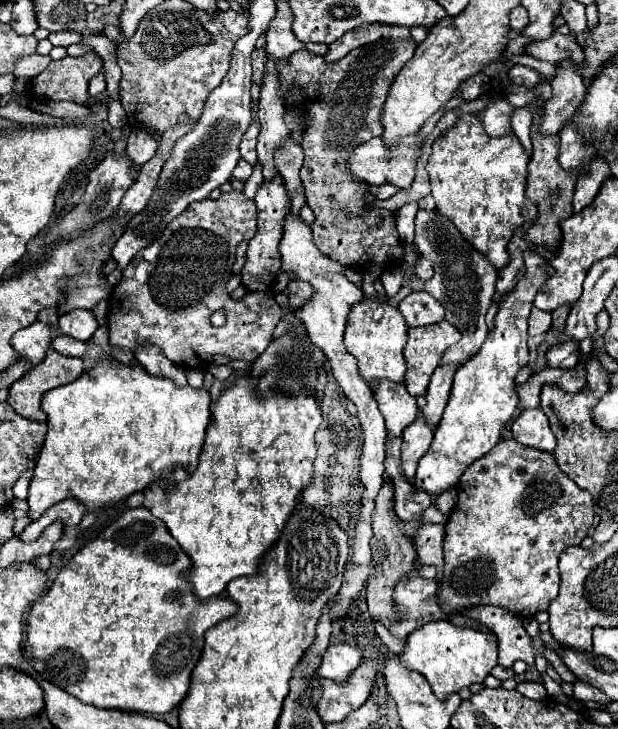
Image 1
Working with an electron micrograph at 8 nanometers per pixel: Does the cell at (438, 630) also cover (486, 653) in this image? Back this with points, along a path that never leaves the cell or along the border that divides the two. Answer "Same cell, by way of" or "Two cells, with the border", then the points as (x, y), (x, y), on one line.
Same cell, by way of (488, 651)

